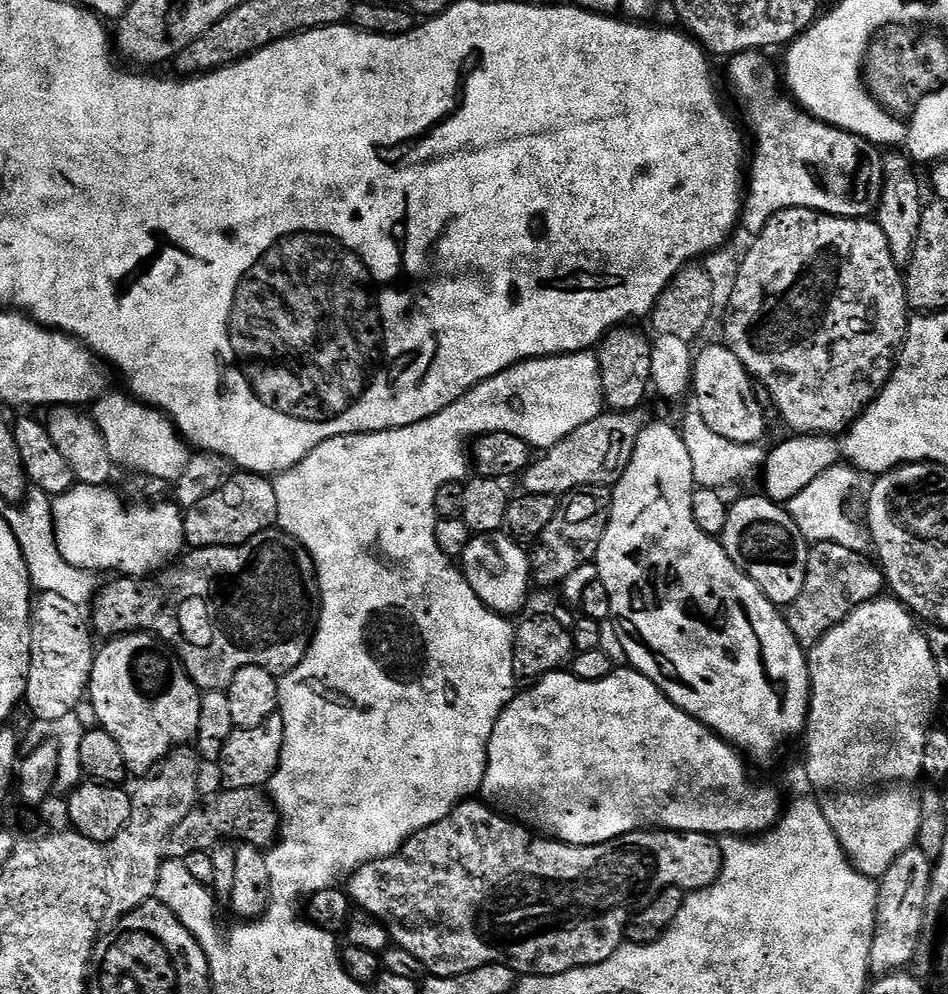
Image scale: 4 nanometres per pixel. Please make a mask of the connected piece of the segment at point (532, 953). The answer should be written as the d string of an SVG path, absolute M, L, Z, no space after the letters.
M469 798L459 804L453 812L446 814L442 822L434 822L434 826L426 826L426 830L411 836L393 856L364 864L353 872L347 877L346 891L357 909L370 913L388 929L391 943L395 947L397 944L402 951L409 952L418 963L423 964L428 976L457 976L470 970L478 970L478 966L487 964L507 964L521 977L553 976L566 974L566 970L606 962L606 958L610 958L610 954L614 954L621 944L625 943L628 923L638 909L645 908L651 900L662 895L668 888L680 888L687 894L710 886L716 881L722 869L724 869L724 854L721 845L716 843L713 837L701 832L641 830L620 836L605 844L591 844L579 848L573 844L561 844L559 840L551 838L537 838L525 825L493 810L479 799Z

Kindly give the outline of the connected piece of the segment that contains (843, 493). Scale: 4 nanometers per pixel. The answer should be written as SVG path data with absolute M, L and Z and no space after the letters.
M845 464L836 465L823 471L804 491L787 503L786 510L792 516L793 525L805 541L851 549L856 546L856 524L846 508L856 488L856 479L858 474L854 468Z

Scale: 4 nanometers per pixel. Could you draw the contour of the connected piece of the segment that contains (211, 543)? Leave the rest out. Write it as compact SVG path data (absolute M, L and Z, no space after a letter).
M248 474L243 478L245 480L229 478L183 513L184 542L189 549L233 548L247 540L257 539L268 520L270 524L270 517L274 512L273 485L265 477L255 474Z

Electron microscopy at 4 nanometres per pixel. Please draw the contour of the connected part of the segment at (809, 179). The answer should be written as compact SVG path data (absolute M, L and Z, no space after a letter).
M753 50L751 52L740 52L738 55L733 56L729 59L728 66L728 80L730 86L735 94L735 96L744 104L746 112L749 116L748 120L750 126L753 130L754 138L756 140L756 152L754 154L754 160L750 162L750 168L752 164L752 174L750 176L750 192L746 194L742 211L741 211L741 225L744 225L746 229L759 235L761 230L765 228L768 224L770 218L774 216L775 213L780 213L784 209L792 209L796 207L802 207L804 209L812 209L821 214L829 214L831 216L840 217L857 217L860 213L859 206L856 201L852 200L852 192L854 190L854 179L857 172L852 168L852 137L851 132L847 132L844 129L837 129L830 124L825 124L824 121L817 120L815 117L809 116L799 105L796 105L789 97L782 97L778 92L780 76L776 67L770 64L769 60L765 57L767 56L763 51Z

